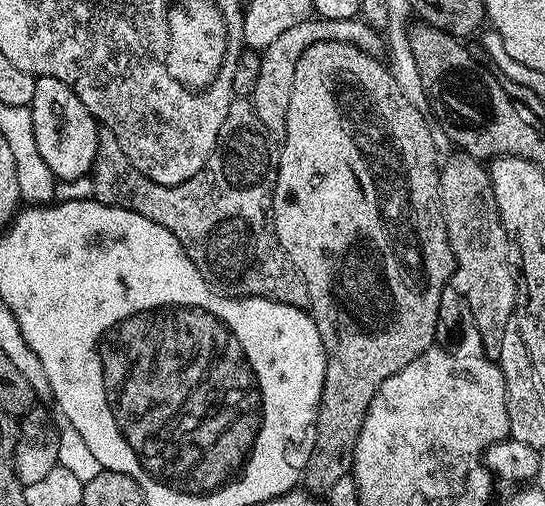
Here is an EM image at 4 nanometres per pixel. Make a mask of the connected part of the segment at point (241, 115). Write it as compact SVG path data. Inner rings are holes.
M234 98L227 109L227 117L223 121L223 129L219 129L217 148L211 157L187 181L174 187L164 187L151 177L139 173L135 165L123 153L123 145L119 145L119 137L111 133L104 125L98 126L97 144L95 145L95 161L91 178L93 180L93 196L98 203L111 205L119 209L127 209L155 221L155 225L163 225L183 245L187 257L191 257L198 269L210 280L218 284L226 283L238 296L274 299L276 303L286 303L302 309L309 306L309 294L303 277L289 261L289 256L279 245L277 235L273 231L273 190L277 184L277 156L275 143L267 135L267 125L259 121L259 113L255 113L252 102L248 98Z

